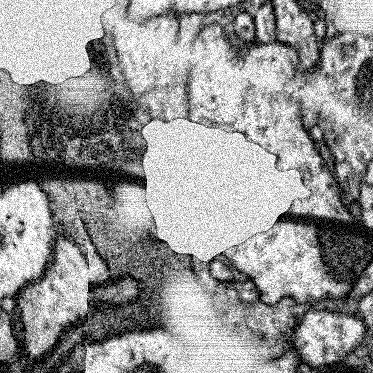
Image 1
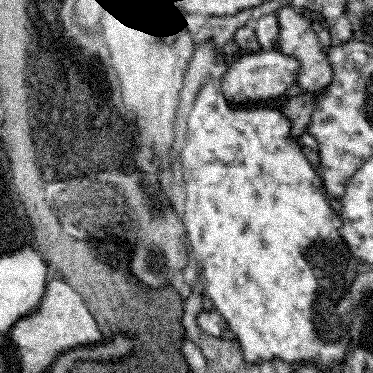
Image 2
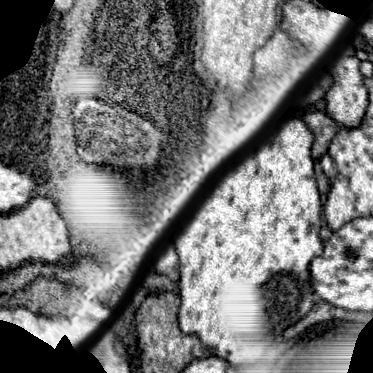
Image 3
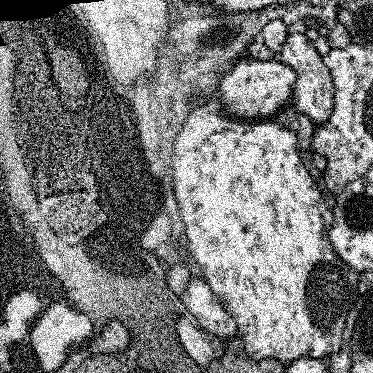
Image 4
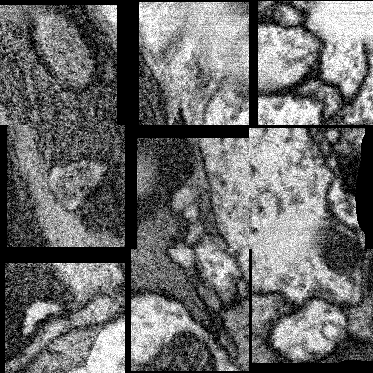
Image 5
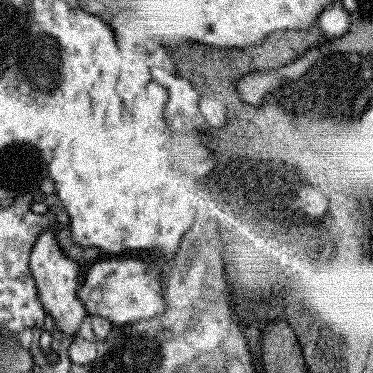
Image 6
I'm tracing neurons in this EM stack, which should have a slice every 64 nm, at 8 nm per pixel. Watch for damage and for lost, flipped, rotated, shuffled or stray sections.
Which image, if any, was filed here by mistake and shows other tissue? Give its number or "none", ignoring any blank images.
none

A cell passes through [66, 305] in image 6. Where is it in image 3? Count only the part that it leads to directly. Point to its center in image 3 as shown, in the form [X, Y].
[347, 100]

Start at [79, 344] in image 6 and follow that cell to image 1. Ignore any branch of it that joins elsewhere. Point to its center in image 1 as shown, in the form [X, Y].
[265, 20]

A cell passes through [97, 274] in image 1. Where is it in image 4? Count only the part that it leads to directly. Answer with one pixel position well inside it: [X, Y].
[60, 330]

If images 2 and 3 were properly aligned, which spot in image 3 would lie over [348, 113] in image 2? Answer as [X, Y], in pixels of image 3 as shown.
[372, 147]

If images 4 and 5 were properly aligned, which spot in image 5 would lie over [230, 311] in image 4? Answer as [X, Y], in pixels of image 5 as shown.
[237, 252]

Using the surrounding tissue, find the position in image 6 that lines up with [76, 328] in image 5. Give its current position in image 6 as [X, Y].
[270, 64]

